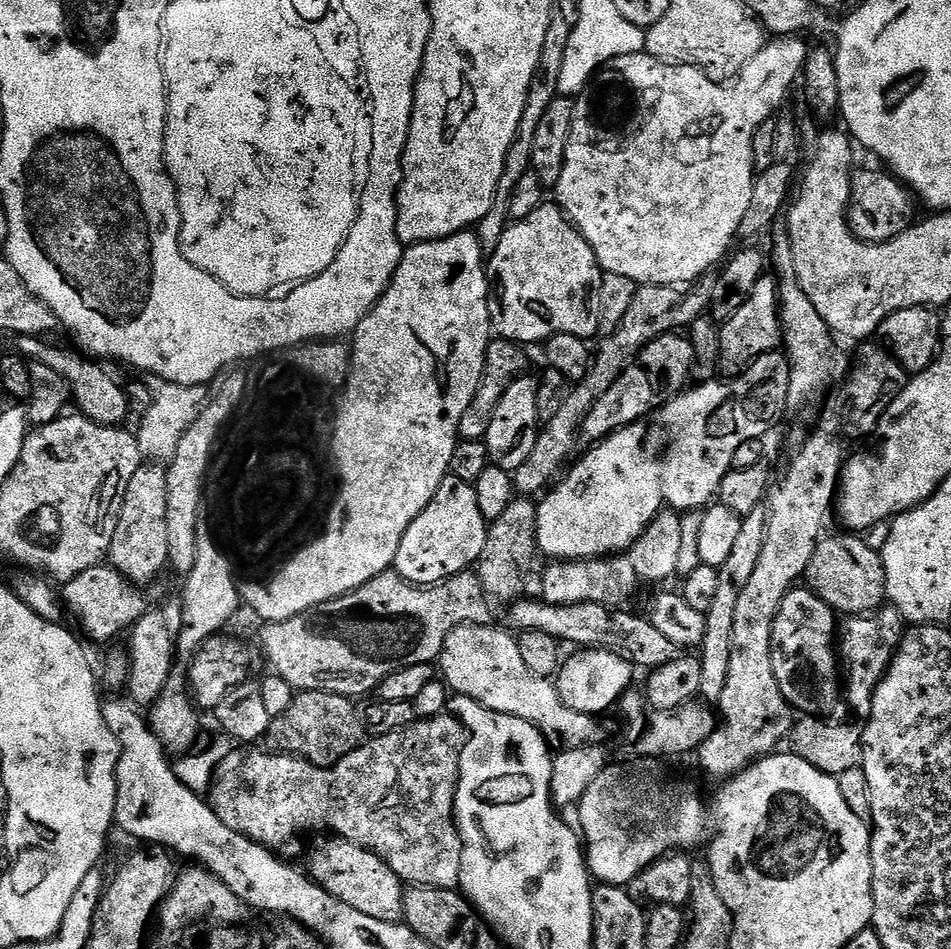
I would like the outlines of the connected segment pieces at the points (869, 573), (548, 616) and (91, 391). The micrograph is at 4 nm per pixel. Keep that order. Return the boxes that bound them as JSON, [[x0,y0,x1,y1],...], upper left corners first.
[[806,535,888,618],[507,598,678,670],[15,336,130,428]]

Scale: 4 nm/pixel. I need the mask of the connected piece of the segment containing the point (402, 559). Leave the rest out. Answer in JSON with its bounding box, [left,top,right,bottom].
[394,474,488,586]

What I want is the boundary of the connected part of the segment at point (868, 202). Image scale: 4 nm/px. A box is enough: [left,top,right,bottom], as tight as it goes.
[848,167,917,244]

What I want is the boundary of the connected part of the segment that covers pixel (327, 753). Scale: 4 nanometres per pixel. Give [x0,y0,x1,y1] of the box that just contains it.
[266,692,365,768]

